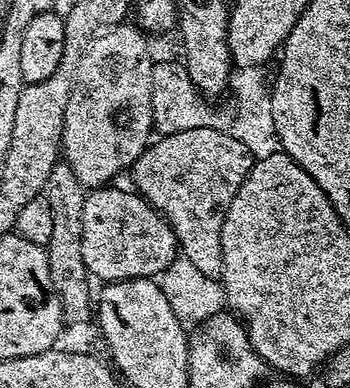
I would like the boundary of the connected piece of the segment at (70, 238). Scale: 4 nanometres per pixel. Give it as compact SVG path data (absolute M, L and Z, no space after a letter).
M58 162L51 170L51 178L45 183L44 197L51 206L51 238L44 245L47 266L51 270L51 282L61 299L61 315L66 321L81 324L91 316L91 277L83 262L83 206L87 189L75 178L75 170L64 162Z

